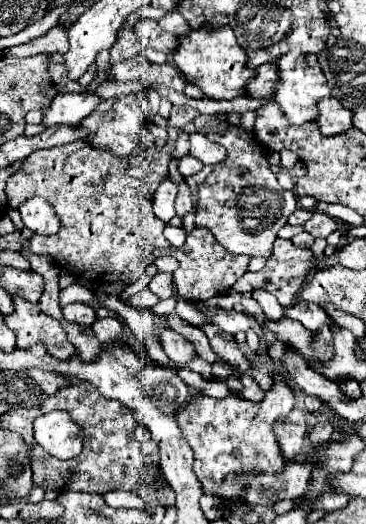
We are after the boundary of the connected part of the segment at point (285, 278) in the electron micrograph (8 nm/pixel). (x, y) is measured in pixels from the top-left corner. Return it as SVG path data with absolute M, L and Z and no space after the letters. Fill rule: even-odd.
M277 239L275 245L273 245L273 253L271 257L267 259L267 265L257 271L257 273L245 273L235 285L233 289L237 293L247 293L247 291L255 291L255 289L265 289L265 291L271 291L279 303L283 305L283 309L289 309L297 303L297 295L301 291L301 287L305 285L307 281L307 275L309 271L313 269L313 263L311 263L311 249L299 249L295 247L291 241L287 239Z

